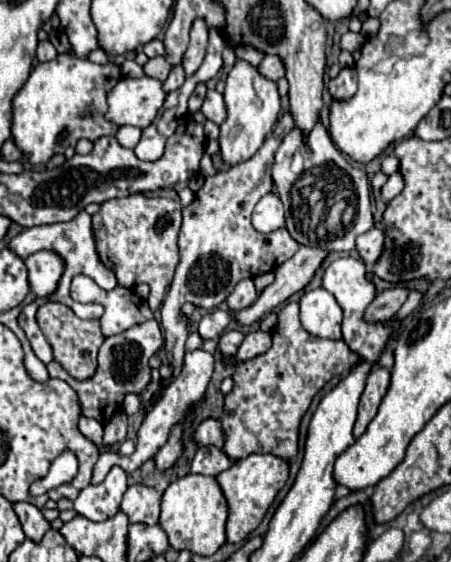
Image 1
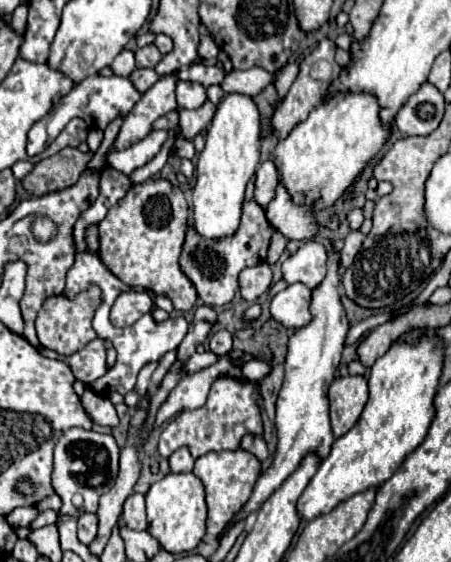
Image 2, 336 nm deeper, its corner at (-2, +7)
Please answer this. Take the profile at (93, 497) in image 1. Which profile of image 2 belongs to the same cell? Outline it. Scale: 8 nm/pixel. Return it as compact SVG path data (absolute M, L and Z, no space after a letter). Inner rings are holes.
M79 427L65 431L65 435L55 445L55 465L53 465L53 489L63 499L63 507L59 509L59 515L67 513L79 517L79 513L83 511L95 513L99 497L113 487L117 471L119 471L119 447L113 435L85 431ZM75 493L81 493L85 499L81 509L73 507L71 503Z

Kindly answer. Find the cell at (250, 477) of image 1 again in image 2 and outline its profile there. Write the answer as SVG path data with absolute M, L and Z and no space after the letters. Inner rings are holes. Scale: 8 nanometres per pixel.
M235 449L235 451L207 453L207 455L199 457L195 461L193 473L203 481L205 493L207 493L207 507L209 507L207 533L209 535L221 535L227 529L227 525L233 521L233 517L249 501L253 487L263 473L263 467L261 467L261 461L255 455L251 455L249 451Z

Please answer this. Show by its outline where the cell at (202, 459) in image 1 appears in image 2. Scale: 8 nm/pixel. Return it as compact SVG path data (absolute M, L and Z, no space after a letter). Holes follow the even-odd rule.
M189 447L177 449L177 451L169 457L169 465L171 465L171 471L173 471L173 473L189 473L189 471L193 471L195 459L193 459L193 455L189 453Z

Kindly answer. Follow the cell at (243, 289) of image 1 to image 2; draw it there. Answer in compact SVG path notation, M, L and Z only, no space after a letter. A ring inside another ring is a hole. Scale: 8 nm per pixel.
M259 263L255 267L249 267L249 269L241 271L241 275L239 275L241 297L245 301L253 303L271 287L271 283L273 283L273 273L267 263Z

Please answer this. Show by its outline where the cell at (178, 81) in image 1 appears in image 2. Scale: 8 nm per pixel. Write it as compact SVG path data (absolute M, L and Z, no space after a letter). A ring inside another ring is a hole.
M135 69L133 73L131 73L131 83L137 87L137 91L139 93L145 93L149 87L153 87L153 83L157 83L157 79L159 79L159 75L157 75L157 71L153 69L153 71L145 71L145 69Z

